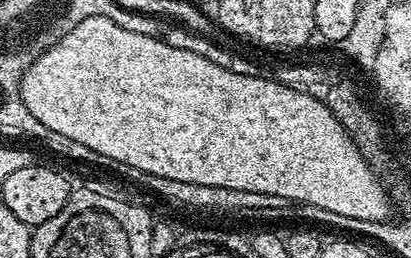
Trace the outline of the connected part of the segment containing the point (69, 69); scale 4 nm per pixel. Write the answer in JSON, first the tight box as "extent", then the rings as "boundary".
{"extent":[20,16,390,222],"boundary":[[[92,16],[83,20],[73,31],[66,32],[56,44],[45,49],[41,57],[25,72],[21,82],[20,98],[26,104],[26,108],[42,124],[46,124],[46,128],[50,128],[50,132],[58,132],[59,135],[68,136],[71,140],[78,140],[94,152],[110,156],[110,160],[118,160],[122,164],[130,164],[130,168],[150,172],[150,176],[162,176],[166,180],[186,184],[230,188],[238,192],[282,196],[301,207],[312,207],[325,215],[337,214],[338,217],[344,218],[343,220],[354,222],[386,222],[390,218],[390,194],[384,182],[372,171],[372,167],[364,159],[364,153],[356,147],[346,128],[336,119],[334,112],[326,108],[326,104],[314,100],[314,96],[309,94],[294,92],[294,88],[274,81],[271,76],[242,76],[238,72],[230,72],[230,68],[222,68],[222,64],[206,60],[205,56],[186,52],[183,48],[170,48],[170,44],[162,44],[162,40],[150,40],[150,36],[137,36],[134,32],[126,32],[126,28],[118,28],[114,20],[106,20],[106,16]]]}

